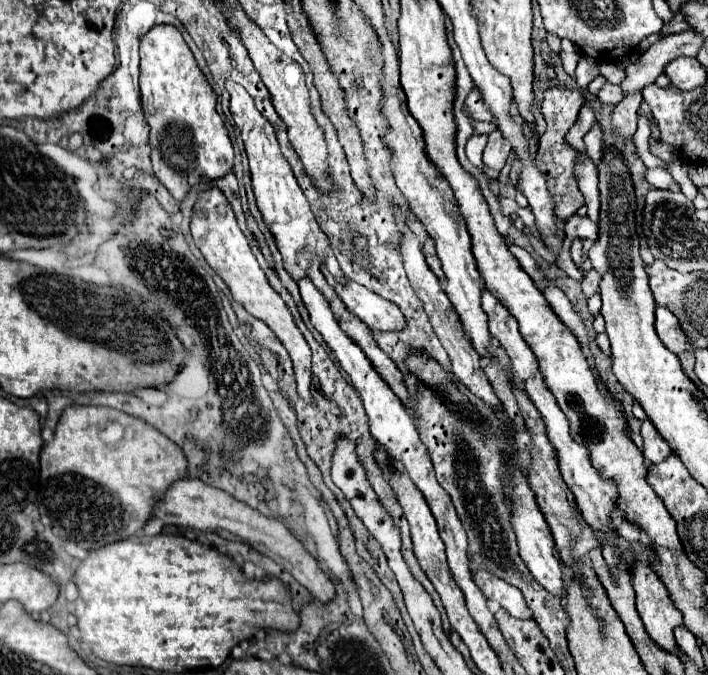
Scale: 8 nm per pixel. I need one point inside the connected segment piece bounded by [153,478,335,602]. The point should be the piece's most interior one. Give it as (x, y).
(189, 502)

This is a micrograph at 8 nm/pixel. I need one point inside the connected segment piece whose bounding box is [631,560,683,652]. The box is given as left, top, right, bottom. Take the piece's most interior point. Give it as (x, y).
(659, 615)

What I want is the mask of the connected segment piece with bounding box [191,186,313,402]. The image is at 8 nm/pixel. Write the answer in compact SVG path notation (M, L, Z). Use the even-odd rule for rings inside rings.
M217 186L199 192L197 202L193 206L193 216L191 216L191 236L193 236L195 246L205 256L207 264L229 286L229 290L233 294L233 300L239 302L251 316L263 320L277 334L277 338L283 342L283 346L287 348L287 352L293 360L293 370L295 370L295 376L297 376L299 396L303 400L311 402L313 396L309 392L309 384L311 384L311 350L309 350L309 344L305 342L299 328L295 326L293 316L291 316L289 308L285 306L285 302L281 300L281 296L267 282L265 272L259 268L251 248L249 248L247 238L243 236L243 232L237 226L231 204L227 202L227 198L223 196L223 192Z

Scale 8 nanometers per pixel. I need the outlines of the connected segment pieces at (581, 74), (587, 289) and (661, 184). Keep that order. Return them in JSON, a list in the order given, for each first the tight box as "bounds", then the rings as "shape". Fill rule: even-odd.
[{"bounds":[575,56,599,90],"shape":[[[581,56],[579,64],[577,64],[577,70],[575,70],[575,82],[579,84],[579,88],[587,90],[589,82],[593,78],[597,78],[597,76],[599,76],[599,64],[597,64],[597,60],[591,60],[589,56]]]},{"bounds":[581,270,599,298],"shape":[[[589,270],[585,274],[585,278],[581,280],[581,290],[583,290],[585,298],[591,298],[593,294],[599,292],[599,274],[595,270]]]},{"bounds":[645,168,679,192],"shape":[[[661,168],[647,170],[645,178],[647,178],[647,182],[649,182],[653,188],[659,188],[659,190],[671,190],[671,192],[679,192],[679,184],[673,180],[673,176],[671,176],[667,170],[661,170]]]}]

